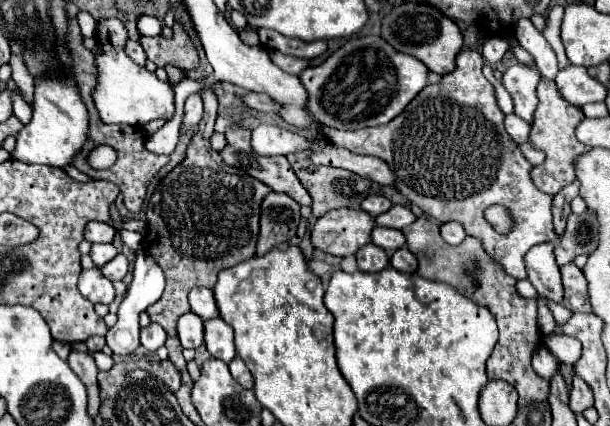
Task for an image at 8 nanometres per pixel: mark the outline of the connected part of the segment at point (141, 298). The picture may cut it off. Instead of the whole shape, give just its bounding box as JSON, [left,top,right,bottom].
[105,250,165,356]

